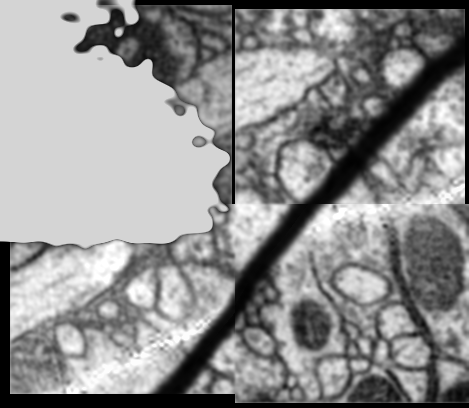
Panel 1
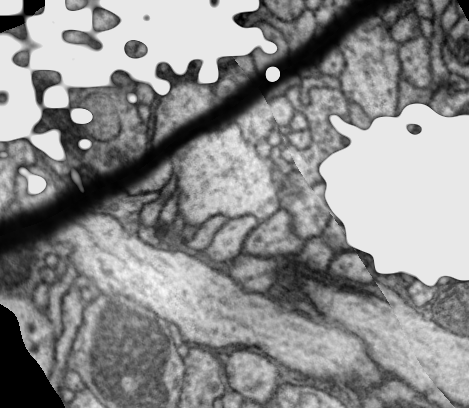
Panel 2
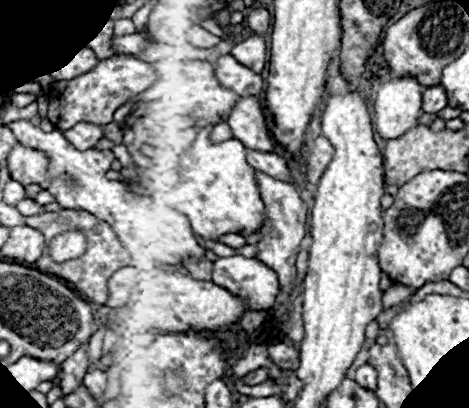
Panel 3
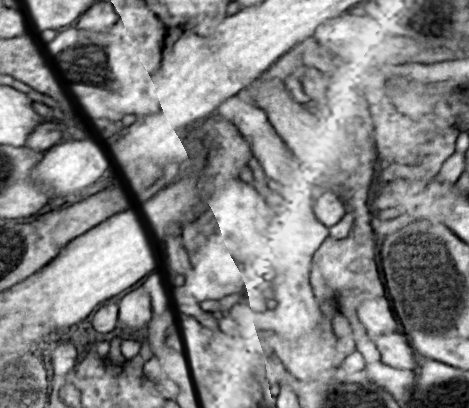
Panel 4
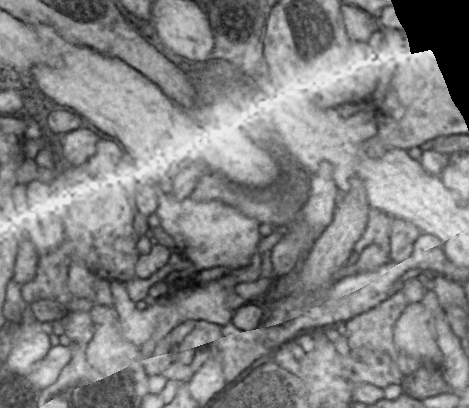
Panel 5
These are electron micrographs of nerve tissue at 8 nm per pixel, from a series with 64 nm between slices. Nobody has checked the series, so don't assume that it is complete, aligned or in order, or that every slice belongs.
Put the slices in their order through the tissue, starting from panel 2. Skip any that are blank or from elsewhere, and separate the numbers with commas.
2, 1, 3, 4, 5

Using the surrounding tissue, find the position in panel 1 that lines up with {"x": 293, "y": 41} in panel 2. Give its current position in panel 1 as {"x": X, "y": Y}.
{"x": 362, "y": 312}

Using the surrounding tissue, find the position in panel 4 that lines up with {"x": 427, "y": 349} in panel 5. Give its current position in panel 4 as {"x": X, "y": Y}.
{"x": 436, "y": 93}

